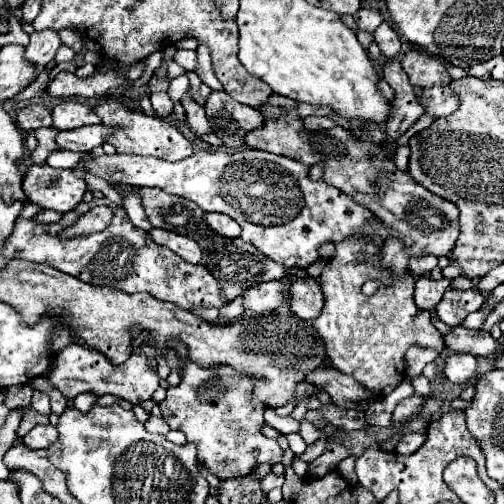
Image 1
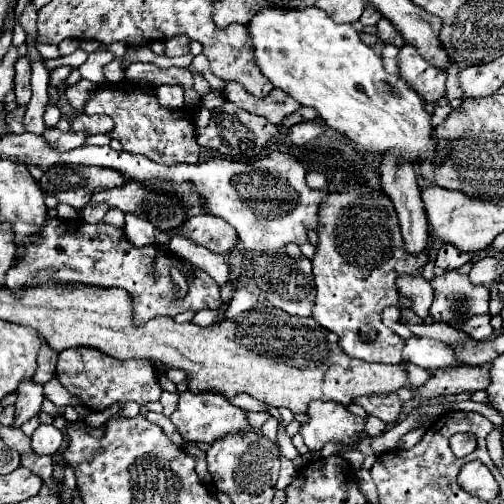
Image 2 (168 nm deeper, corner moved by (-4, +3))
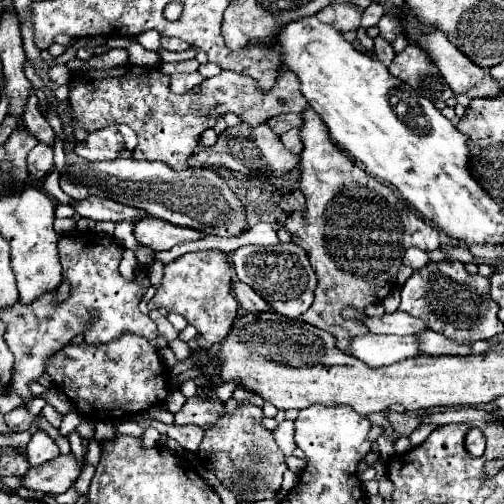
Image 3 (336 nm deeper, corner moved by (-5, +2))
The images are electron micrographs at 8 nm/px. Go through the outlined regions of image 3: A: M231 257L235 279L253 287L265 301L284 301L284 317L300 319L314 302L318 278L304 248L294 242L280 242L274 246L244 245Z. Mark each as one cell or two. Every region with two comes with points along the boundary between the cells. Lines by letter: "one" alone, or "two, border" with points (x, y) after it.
A: one

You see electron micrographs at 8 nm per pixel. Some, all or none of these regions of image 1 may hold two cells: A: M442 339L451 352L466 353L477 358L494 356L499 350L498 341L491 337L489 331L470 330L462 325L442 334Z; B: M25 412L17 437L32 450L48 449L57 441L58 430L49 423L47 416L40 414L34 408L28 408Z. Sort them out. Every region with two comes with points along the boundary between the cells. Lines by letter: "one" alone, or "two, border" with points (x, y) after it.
A: one
B: two, border (49, 423), (35, 425), (21, 438)

